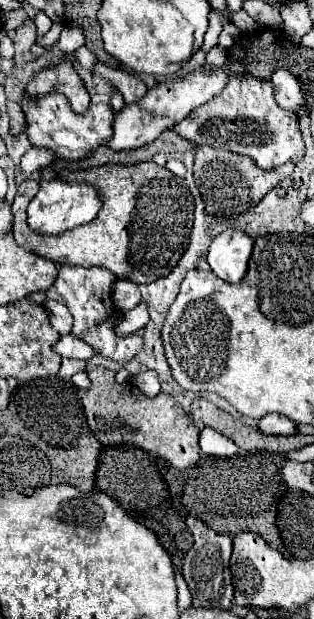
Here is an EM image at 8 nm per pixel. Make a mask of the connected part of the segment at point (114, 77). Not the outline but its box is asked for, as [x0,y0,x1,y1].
[96,63,148,103]

